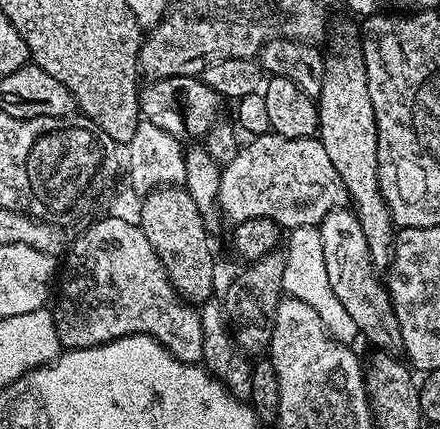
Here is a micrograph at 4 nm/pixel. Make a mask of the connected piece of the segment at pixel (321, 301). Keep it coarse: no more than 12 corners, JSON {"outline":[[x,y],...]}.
{"outline":[[314,229],[286,237],[285,294],[306,303],[334,341],[352,343],[354,322],[326,279]]}

